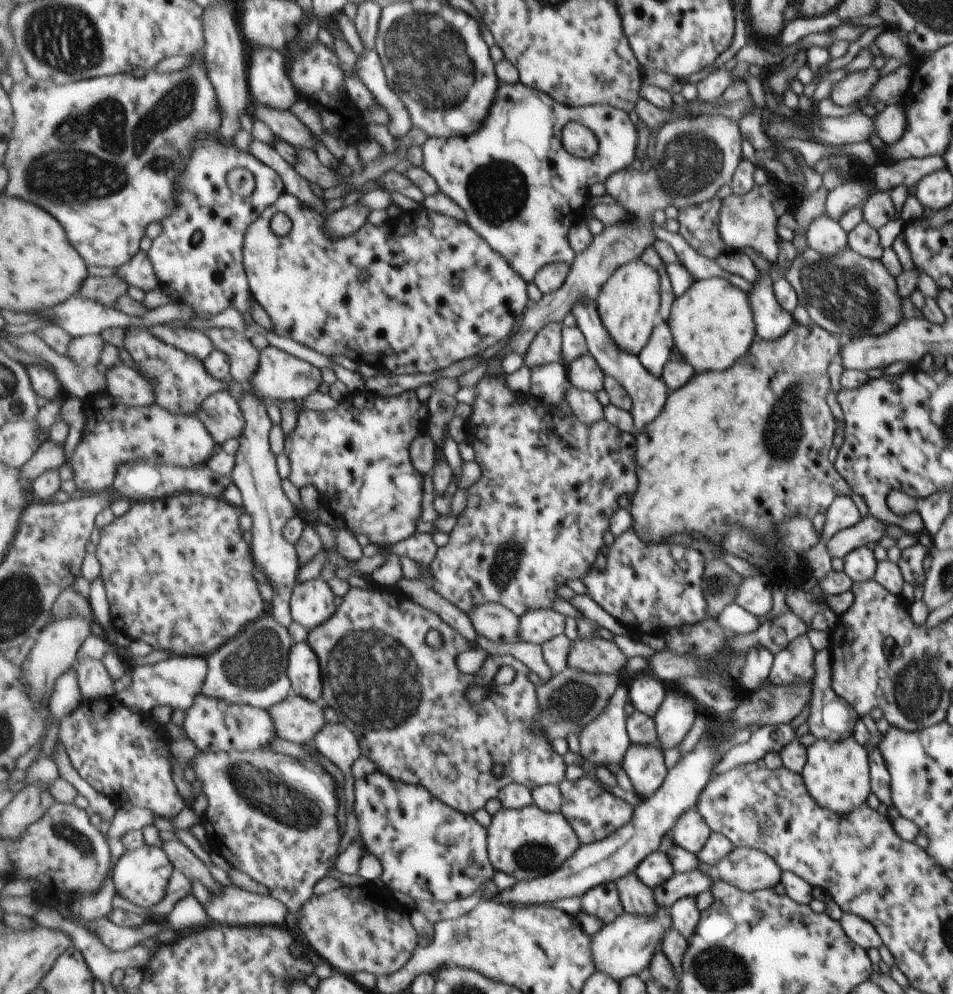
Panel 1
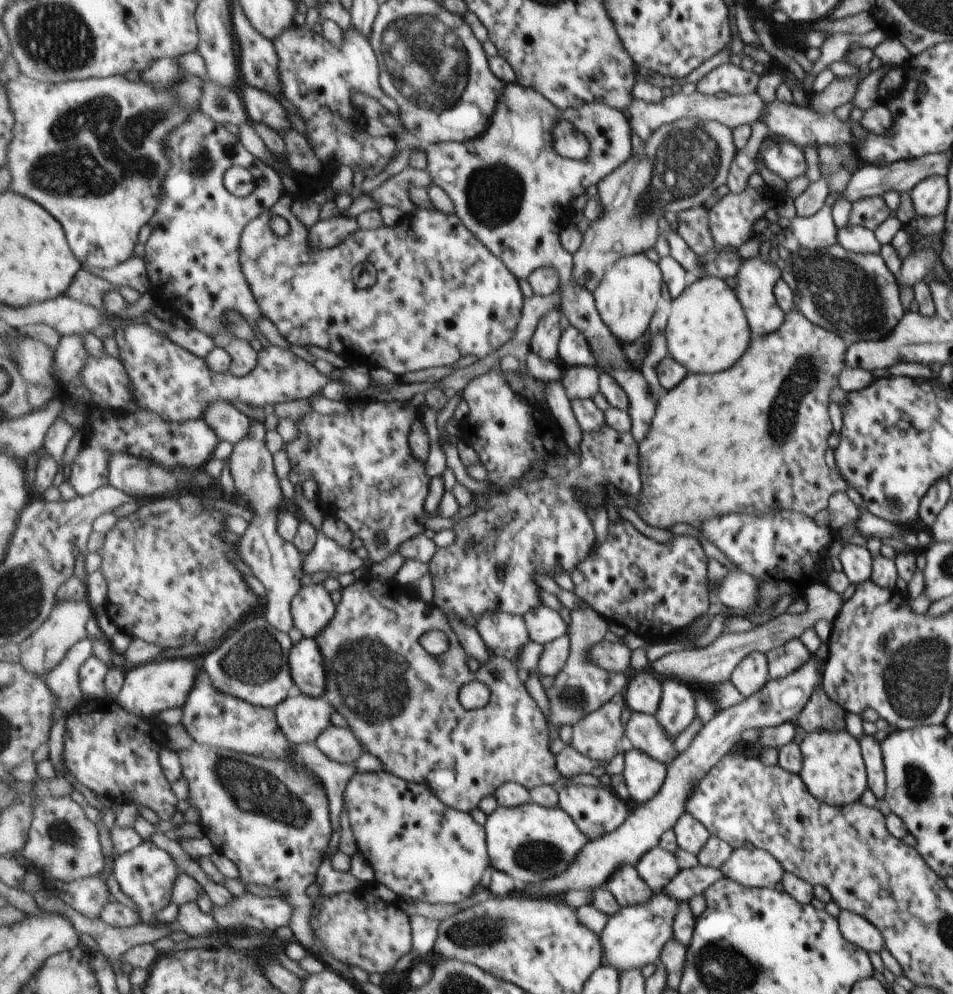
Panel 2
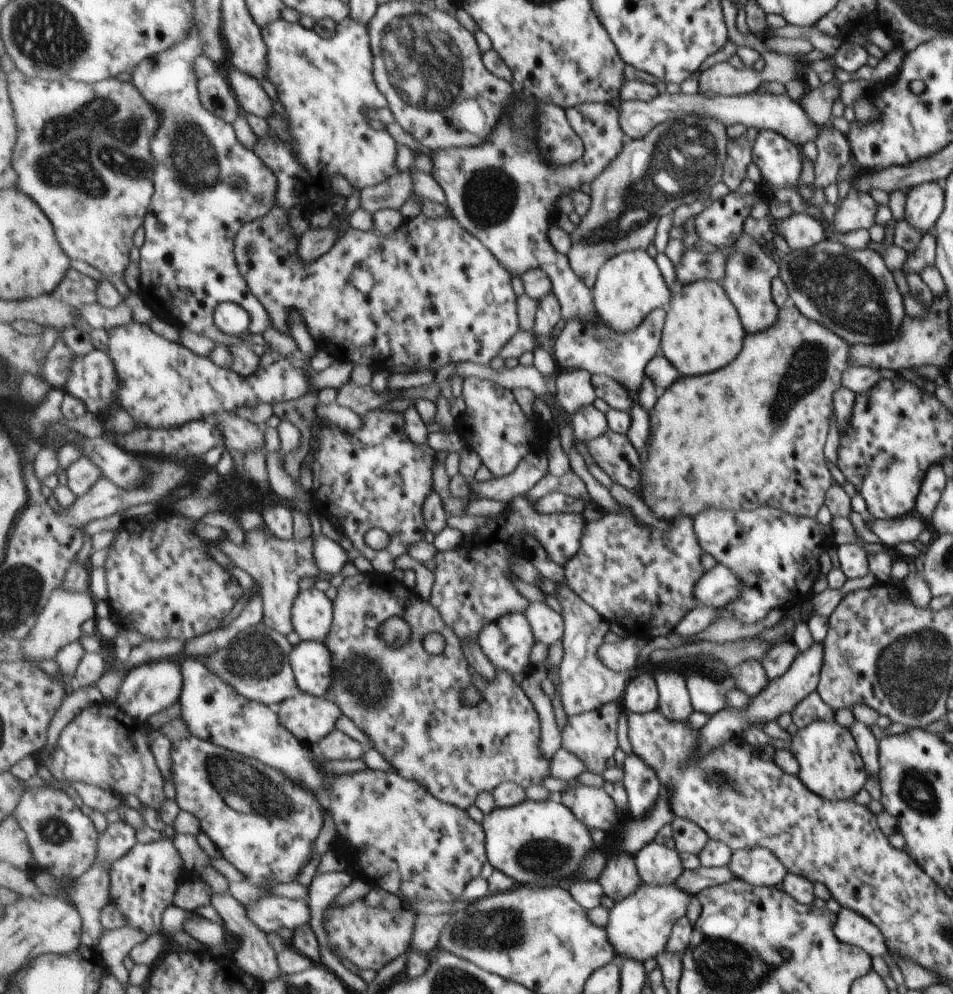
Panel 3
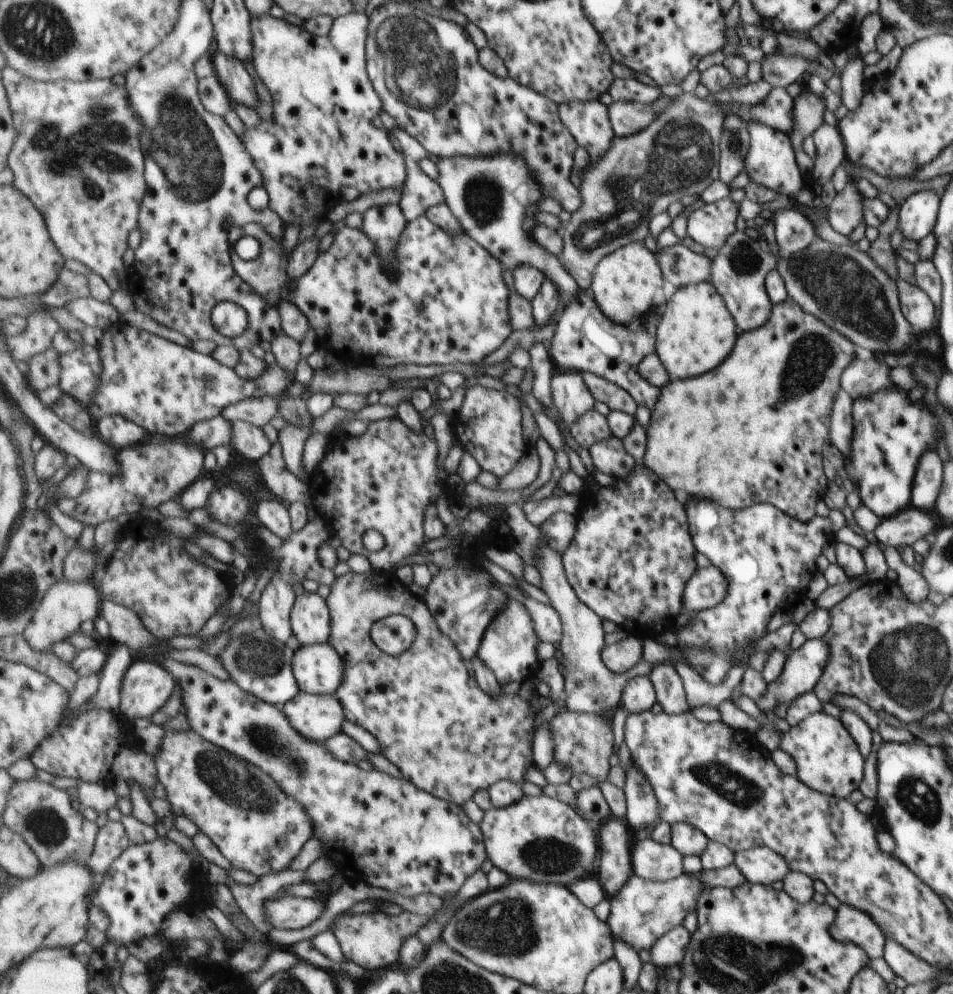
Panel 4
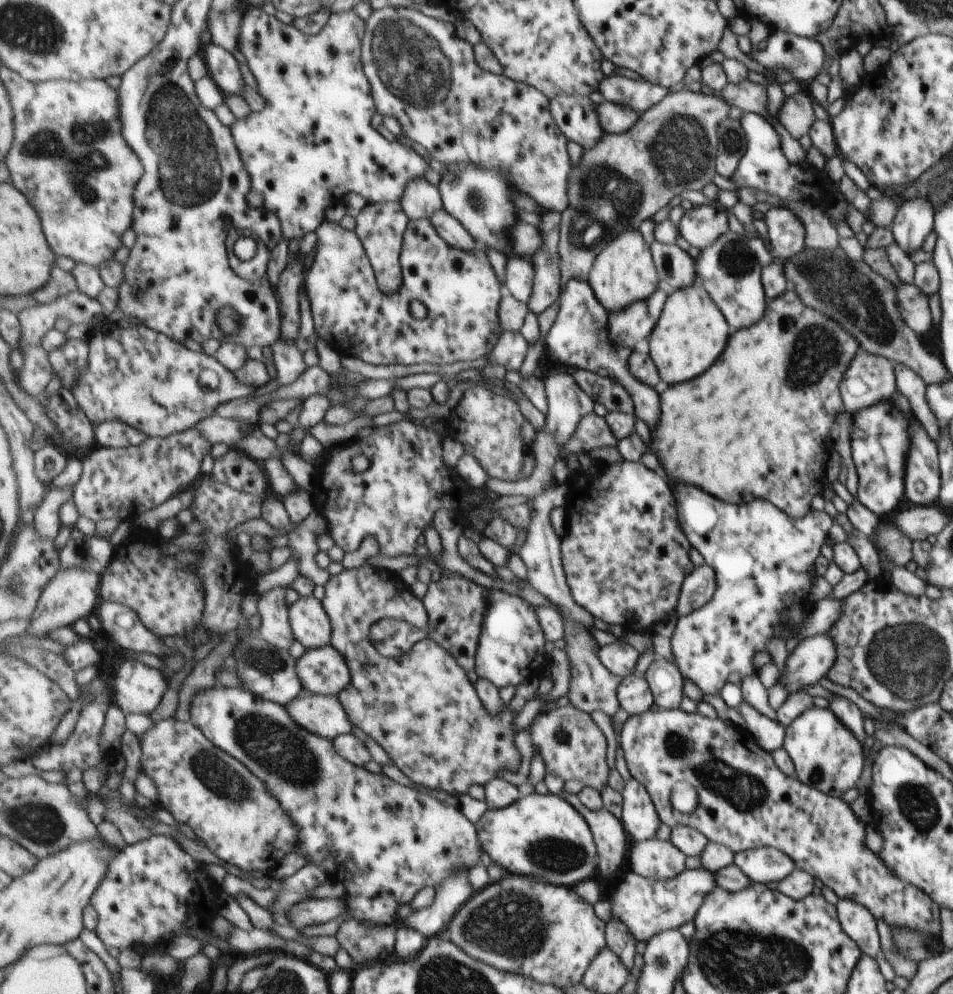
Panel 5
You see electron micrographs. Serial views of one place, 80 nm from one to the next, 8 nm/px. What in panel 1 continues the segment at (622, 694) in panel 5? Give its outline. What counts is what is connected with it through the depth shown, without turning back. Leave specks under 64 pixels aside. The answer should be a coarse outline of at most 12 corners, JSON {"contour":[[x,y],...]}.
{"contour":[[647,670],[629,687],[636,711],[652,718],[664,703],[666,684]]}

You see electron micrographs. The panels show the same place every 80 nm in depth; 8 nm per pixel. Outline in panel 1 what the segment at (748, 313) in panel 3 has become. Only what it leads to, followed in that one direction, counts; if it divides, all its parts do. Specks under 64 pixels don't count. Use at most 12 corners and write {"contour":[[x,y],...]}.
{"contour":[[760,272],[749,302],[758,340],[780,339],[793,324]]}

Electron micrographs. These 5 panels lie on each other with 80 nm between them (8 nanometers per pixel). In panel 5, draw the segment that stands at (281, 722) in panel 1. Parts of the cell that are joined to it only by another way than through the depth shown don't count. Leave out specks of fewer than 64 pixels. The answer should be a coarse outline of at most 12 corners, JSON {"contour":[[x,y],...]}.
{"contour":[[304,688],[285,706],[299,726],[331,741],[354,724],[337,695]]}

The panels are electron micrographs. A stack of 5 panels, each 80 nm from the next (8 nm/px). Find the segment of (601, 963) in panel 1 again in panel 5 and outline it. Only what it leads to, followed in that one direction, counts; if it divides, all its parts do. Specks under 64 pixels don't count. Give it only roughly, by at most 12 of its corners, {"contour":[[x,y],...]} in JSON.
{"contour":[[703,867],[654,881],[627,872],[611,919],[638,941],[692,921],[715,886]]}

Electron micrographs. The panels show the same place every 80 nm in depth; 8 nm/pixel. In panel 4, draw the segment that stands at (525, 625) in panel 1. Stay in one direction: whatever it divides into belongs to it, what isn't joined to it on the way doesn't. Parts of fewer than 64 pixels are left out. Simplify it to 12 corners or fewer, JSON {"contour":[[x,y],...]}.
{"contour":[[529,596],[523,603],[535,621],[540,640],[560,642],[564,628],[552,604]]}

